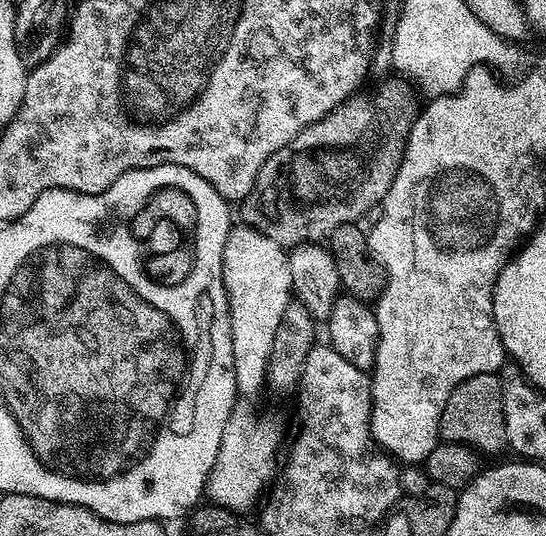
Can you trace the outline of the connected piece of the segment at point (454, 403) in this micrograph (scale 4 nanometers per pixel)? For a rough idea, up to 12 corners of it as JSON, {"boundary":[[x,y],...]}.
{"boundary":[[471,377],[439,416],[444,442],[505,449],[502,380]]}

